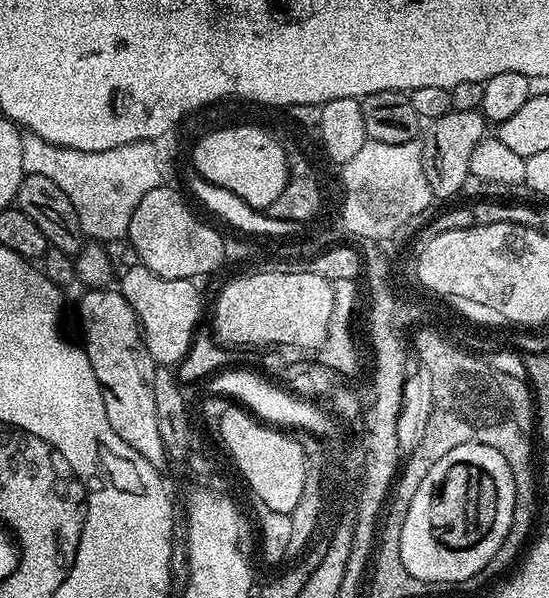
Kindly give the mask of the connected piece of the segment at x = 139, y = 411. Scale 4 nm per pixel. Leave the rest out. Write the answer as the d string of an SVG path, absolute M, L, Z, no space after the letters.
M115 287L88 288L85 293L76 304L76 320L80 323L78 340L86 358L90 358L94 378L98 378L100 383L106 418L110 418L114 434L118 434L118 438L122 438L130 450L142 454L146 462L163 465L168 460L168 451L162 446L152 389L152 379L158 365L146 350L140 323L134 310L130 310L130 302L126 302L124 295Z

